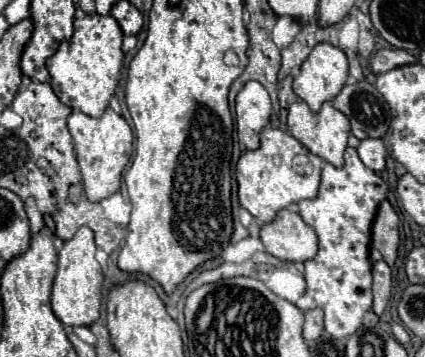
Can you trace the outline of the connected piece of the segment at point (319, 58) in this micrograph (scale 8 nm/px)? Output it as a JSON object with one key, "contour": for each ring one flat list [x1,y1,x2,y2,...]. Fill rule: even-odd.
{"contour":[[320,43,312,49,308,59,302,63,300,75,294,77,294,93,302,101,308,103,312,113,318,113,322,103,332,101,342,91,342,87,346,85,346,79,348,79,348,57,346,57,346,53,338,47,334,47,332,43]]}

